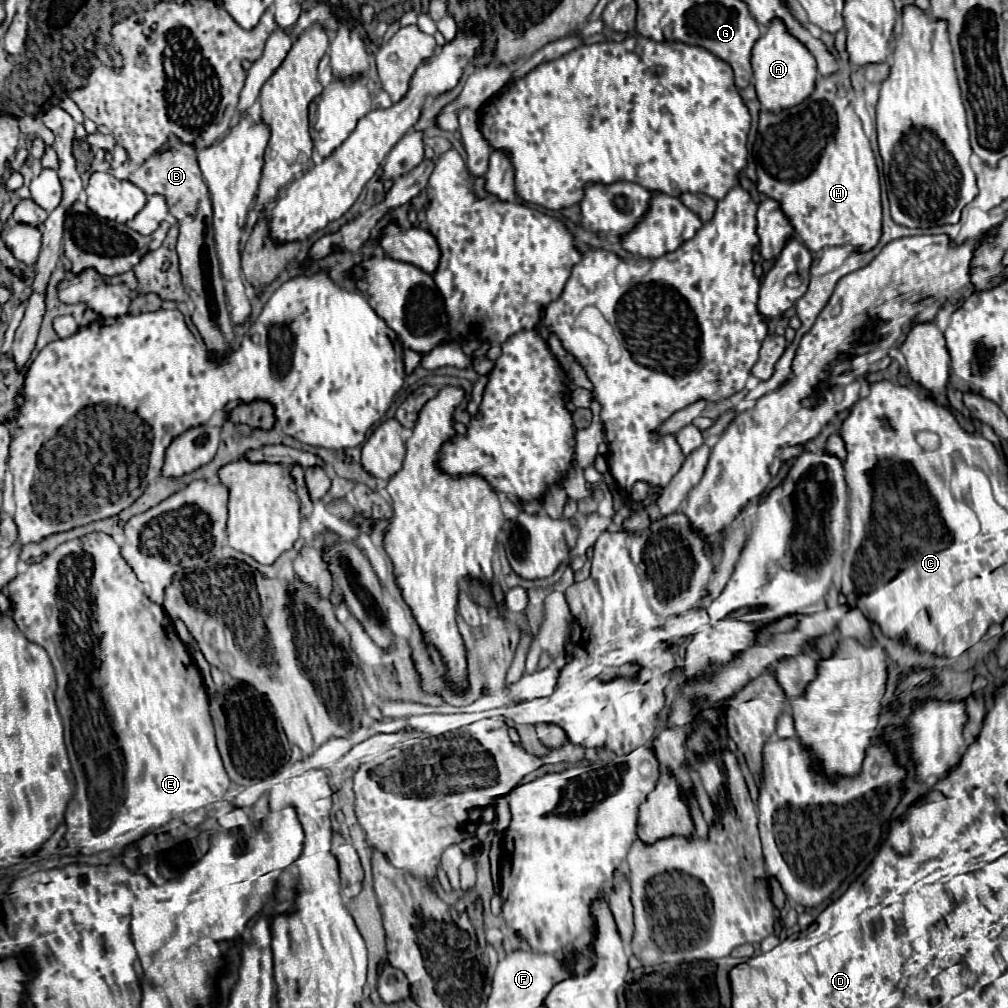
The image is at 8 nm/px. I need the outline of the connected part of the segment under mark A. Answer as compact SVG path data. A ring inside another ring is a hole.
M772 21L772 25L768 25L764 35L756 41L752 49L752 69L758 101L770 113L780 113L784 109L800 105L812 95L816 87L816 59L804 45L800 45L800 41L788 35L780 21Z

